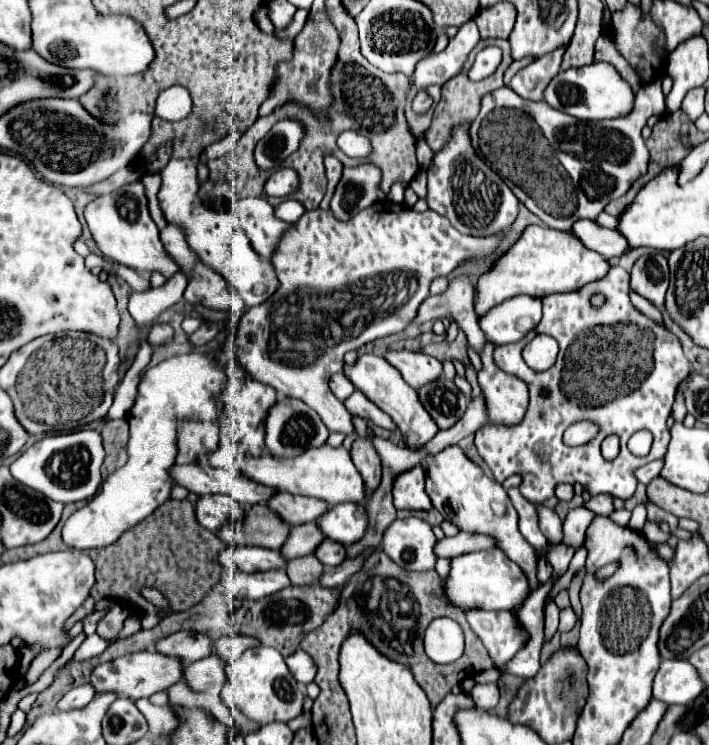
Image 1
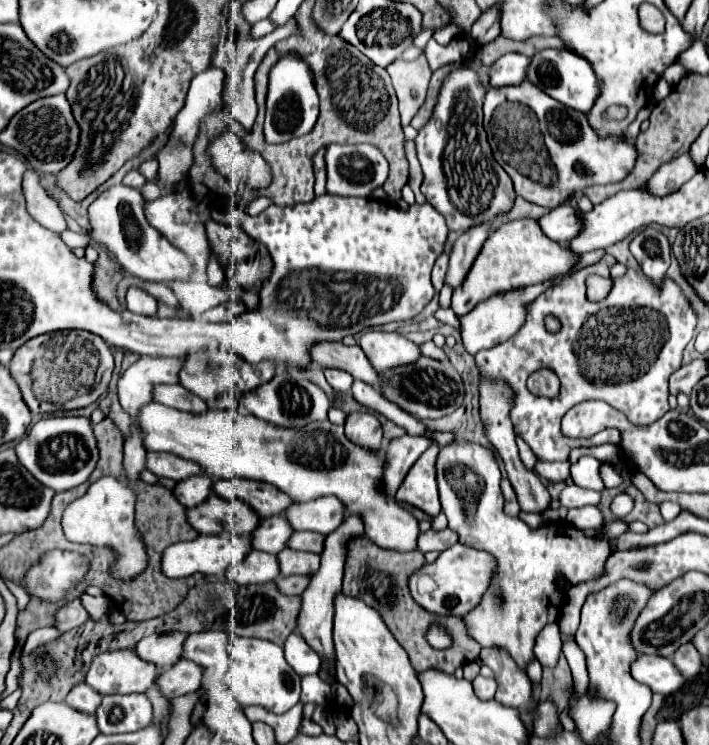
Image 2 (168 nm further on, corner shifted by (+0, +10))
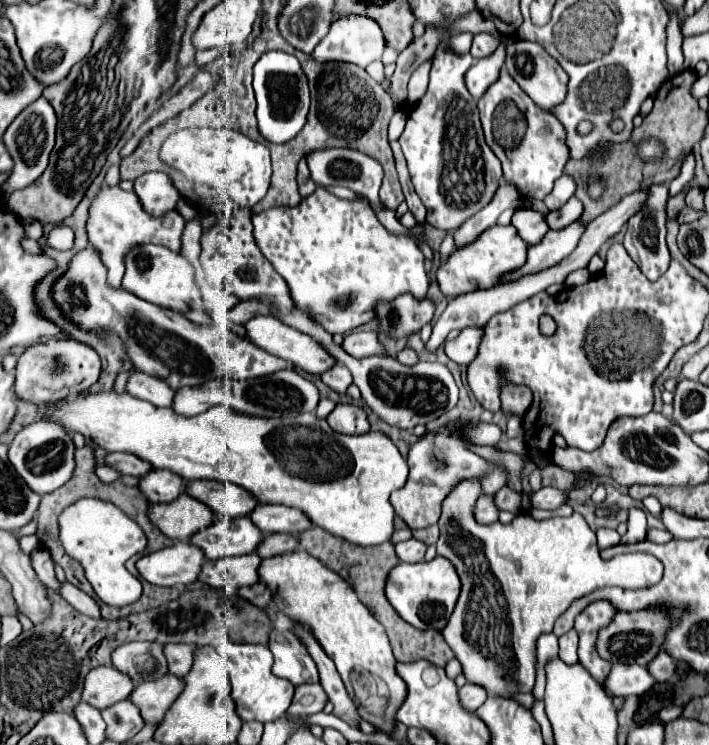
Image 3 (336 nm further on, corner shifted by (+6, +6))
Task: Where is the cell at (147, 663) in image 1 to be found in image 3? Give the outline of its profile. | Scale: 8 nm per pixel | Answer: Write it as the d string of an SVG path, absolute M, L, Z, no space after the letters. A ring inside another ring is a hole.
M112 666L94 668L86 678L82 700L98 710L104 710L118 700L126 700L134 690L134 682L128 676L122 676Z

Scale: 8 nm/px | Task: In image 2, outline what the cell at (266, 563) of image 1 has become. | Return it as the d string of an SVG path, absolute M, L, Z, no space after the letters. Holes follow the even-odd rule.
M200 534L200 538L196 538L196 540L168 546L164 550L162 566L164 566L164 574L168 578L184 578L184 576L190 576L194 572L224 574L228 570L228 566L240 564L250 552L252 552L252 538L248 538L248 536L234 536L234 534L208 536L208 534Z

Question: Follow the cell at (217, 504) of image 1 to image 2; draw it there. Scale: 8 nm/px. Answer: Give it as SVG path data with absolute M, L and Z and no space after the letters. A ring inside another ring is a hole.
M204 474L190 476L188 480L178 482L174 494L186 508L196 508L212 496L212 478Z

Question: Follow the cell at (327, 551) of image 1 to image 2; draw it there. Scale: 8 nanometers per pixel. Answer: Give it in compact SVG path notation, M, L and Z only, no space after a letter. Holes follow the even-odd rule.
M296 532L292 534L292 544L288 544L294 550L308 550L320 554L324 550L324 534L318 532Z

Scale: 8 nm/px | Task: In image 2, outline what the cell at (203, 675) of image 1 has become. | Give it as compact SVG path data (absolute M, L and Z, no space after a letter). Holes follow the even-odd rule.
M182 658L172 668L162 670L156 682L160 684L162 694L168 700L172 700L182 694L190 694L190 692L200 690L202 674L204 674L204 668L200 664L196 664L188 658Z

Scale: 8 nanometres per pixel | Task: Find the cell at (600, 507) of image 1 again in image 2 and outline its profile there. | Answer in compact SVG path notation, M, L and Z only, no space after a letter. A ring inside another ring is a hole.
M576 484L566 486L560 494L560 502L566 508L574 508L574 506L580 508L580 506L586 506L586 504L600 504L600 498L602 498L600 492L586 490L586 488L580 488Z

